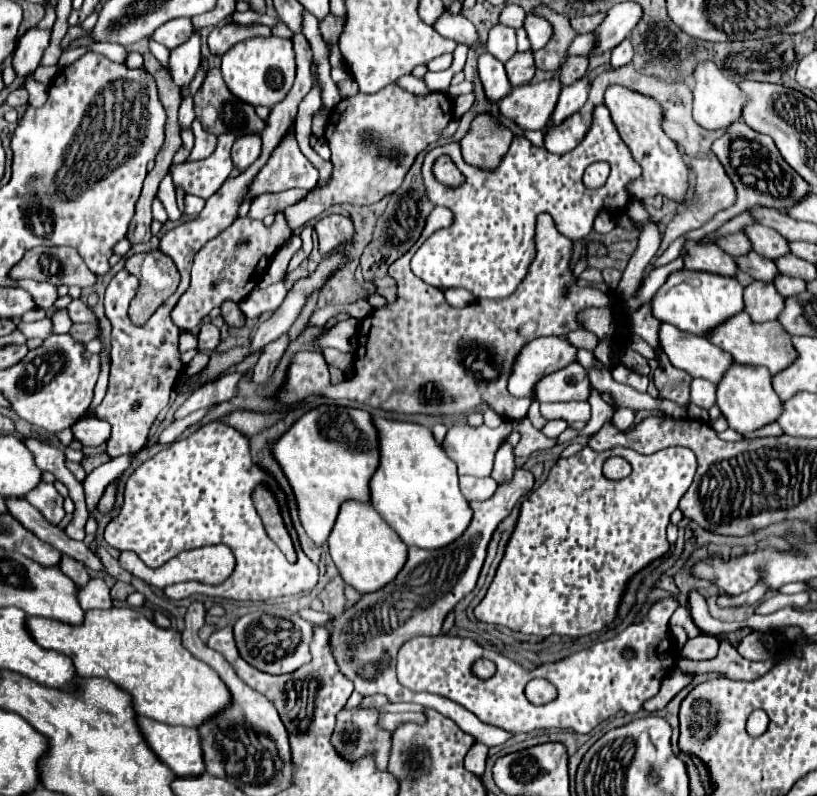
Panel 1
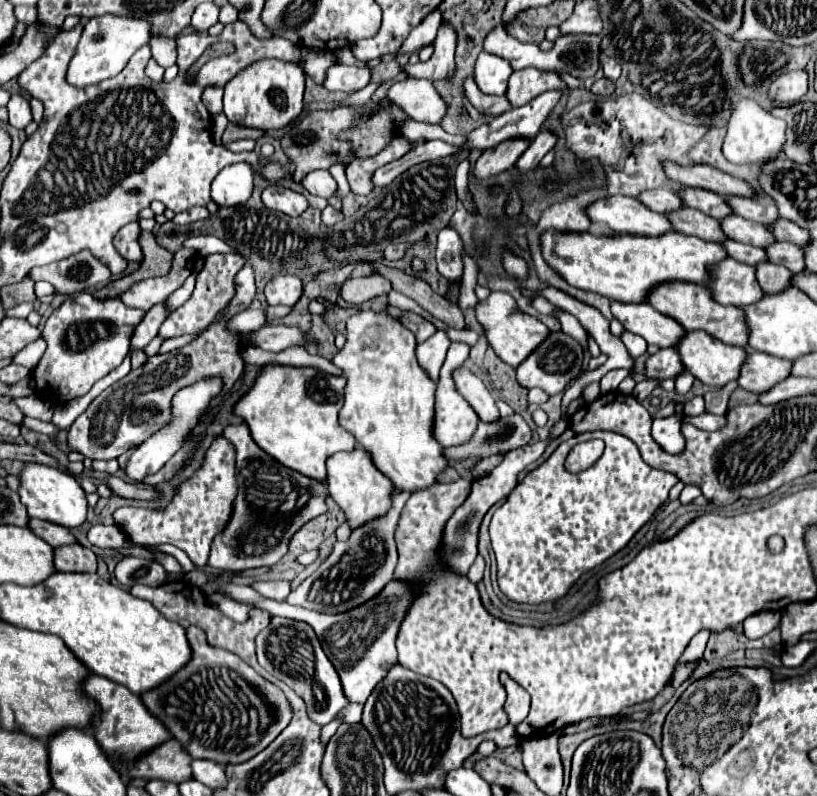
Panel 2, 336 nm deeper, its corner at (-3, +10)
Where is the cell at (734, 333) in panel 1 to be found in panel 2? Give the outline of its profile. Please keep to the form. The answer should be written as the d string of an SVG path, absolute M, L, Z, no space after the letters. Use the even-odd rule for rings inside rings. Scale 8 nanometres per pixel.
M664 283L650 293L650 305L660 313L676 319L686 331L706 331L708 335L720 339L726 345L746 347L750 337L750 327L746 325L746 313L738 307L724 307L714 301L708 287L698 287L694 283Z

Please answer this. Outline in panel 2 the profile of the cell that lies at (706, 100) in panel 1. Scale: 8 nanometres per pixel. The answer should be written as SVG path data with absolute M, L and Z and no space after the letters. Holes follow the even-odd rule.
M742 97L736 101L732 115L728 119L728 133L724 139L724 155L732 163L756 163L756 165L760 165L766 159L780 155L782 143L784 143L784 129L786 129L786 123L782 123L782 119L770 115L754 99Z

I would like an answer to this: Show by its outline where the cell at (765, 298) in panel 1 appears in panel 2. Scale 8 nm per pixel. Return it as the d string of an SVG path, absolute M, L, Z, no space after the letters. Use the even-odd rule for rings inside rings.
M726 259L726 263L718 263L718 283L714 283L712 291L718 303L734 307L746 307L758 303L764 297L754 267L738 263L736 259Z

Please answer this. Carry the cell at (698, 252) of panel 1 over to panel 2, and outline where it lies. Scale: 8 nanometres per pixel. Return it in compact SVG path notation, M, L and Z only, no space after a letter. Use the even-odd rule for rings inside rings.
M614 195L600 199L588 207L588 215L594 223L608 225L616 235L660 237L668 231L674 231L668 215L650 211L634 197Z

